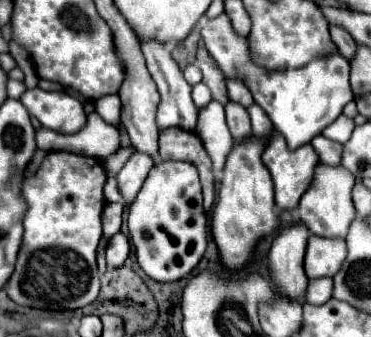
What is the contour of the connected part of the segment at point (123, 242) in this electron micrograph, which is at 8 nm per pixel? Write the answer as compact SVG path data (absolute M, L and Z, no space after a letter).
M119 231L115 233L111 239L109 239L109 245L107 245L107 267L119 267L125 263L127 255L131 251L131 245L129 245L129 239Z

